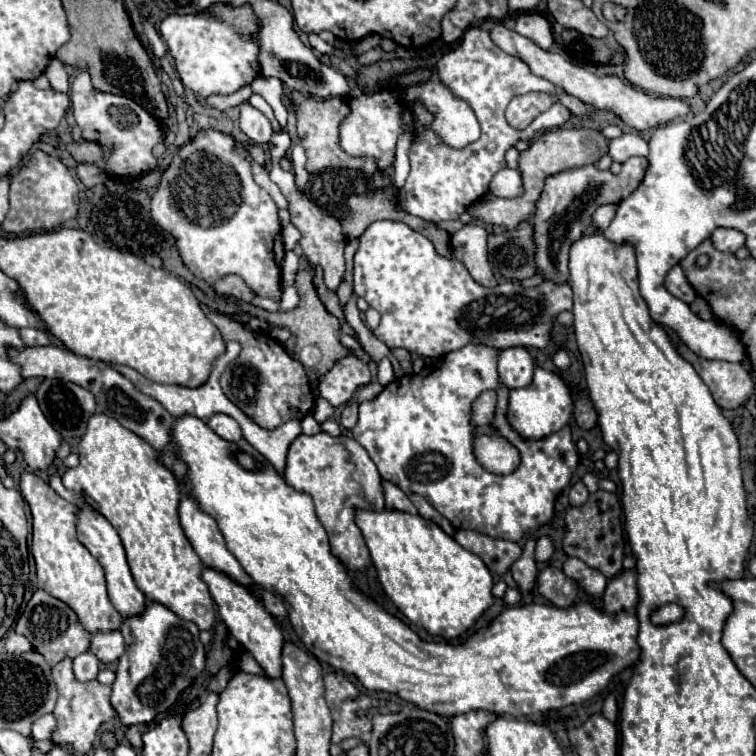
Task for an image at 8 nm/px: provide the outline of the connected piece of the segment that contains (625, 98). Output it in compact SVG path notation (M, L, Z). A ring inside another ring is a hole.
M492 23L490 37L506 53L512 53L512 55L518 55L520 59L524 59L530 65L532 73L548 79L556 87L564 89L568 95L574 95L580 101L584 101L584 103L588 103L588 105L592 105L596 109L616 113L626 125L630 125L630 127L634 127L638 131L646 131L646 129L650 129L654 125L672 121L676 117L684 117L688 113L688 105L684 101L680 101L680 99L674 99L674 97L652 97L652 95L636 89L634 85L628 85L626 81L618 79L616 75L598 77L598 75L594 75L594 73L590 73L590 71L566 61L564 54L540 49L534 41L528 41L528 37L522 37L520 33L504 27L502 23Z

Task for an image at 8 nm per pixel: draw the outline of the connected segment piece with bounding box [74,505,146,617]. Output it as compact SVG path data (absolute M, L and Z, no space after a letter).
M74 505L76 507L76 533L78 533L78 541L88 547L88 551L100 561L100 565L104 567L106 571L106 583L108 583L108 597L112 601L112 605L118 609L118 613L122 617L128 617L128 615L134 615L134 613L140 613L144 609L144 593L136 587L134 579L132 579L132 573L128 569L128 563L126 563L126 555L124 555L124 547L122 547L122 541L116 533L116 529L112 527L112 523L100 515L98 511L86 507L86 505Z

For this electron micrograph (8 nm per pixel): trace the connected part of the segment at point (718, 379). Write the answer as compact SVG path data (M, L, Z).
M678 345L678 351L684 359L692 359L690 363L702 377L702 381L710 387L712 397L724 409L736 409L754 393L754 381L742 363L716 361L716 369L706 365L706 361L694 355L686 345Z

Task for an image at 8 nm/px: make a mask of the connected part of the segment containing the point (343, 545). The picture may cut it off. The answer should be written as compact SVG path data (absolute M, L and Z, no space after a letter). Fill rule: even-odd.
M324 431L316 435L298 435L288 449L284 479L294 489L312 495L316 515L330 537L332 553L348 569L366 569L366 565L370 563L370 553L364 545L360 529L354 523L354 509L384 509L380 473L366 449L348 435L332 437Z

